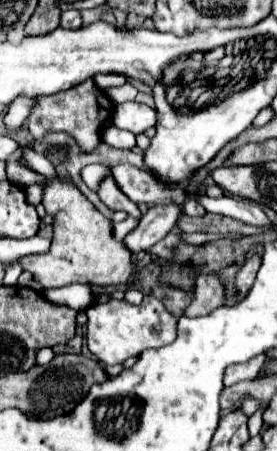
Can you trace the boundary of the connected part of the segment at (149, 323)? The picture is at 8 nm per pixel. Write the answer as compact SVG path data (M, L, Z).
M144 297L140 305L130 305L124 299L94 303L86 309L86 343L90 353L102 365L124 363L128 357L138 357L146 349L158 349L176 339L176 317L170 315L156 297Z

